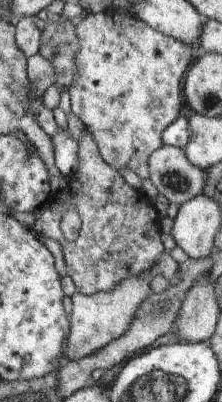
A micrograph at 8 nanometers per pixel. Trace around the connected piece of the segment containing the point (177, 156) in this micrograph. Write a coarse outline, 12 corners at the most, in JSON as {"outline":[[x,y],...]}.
{"outline":[[184,149],[151,155],[149,180],[181,206],[206,185]]}

